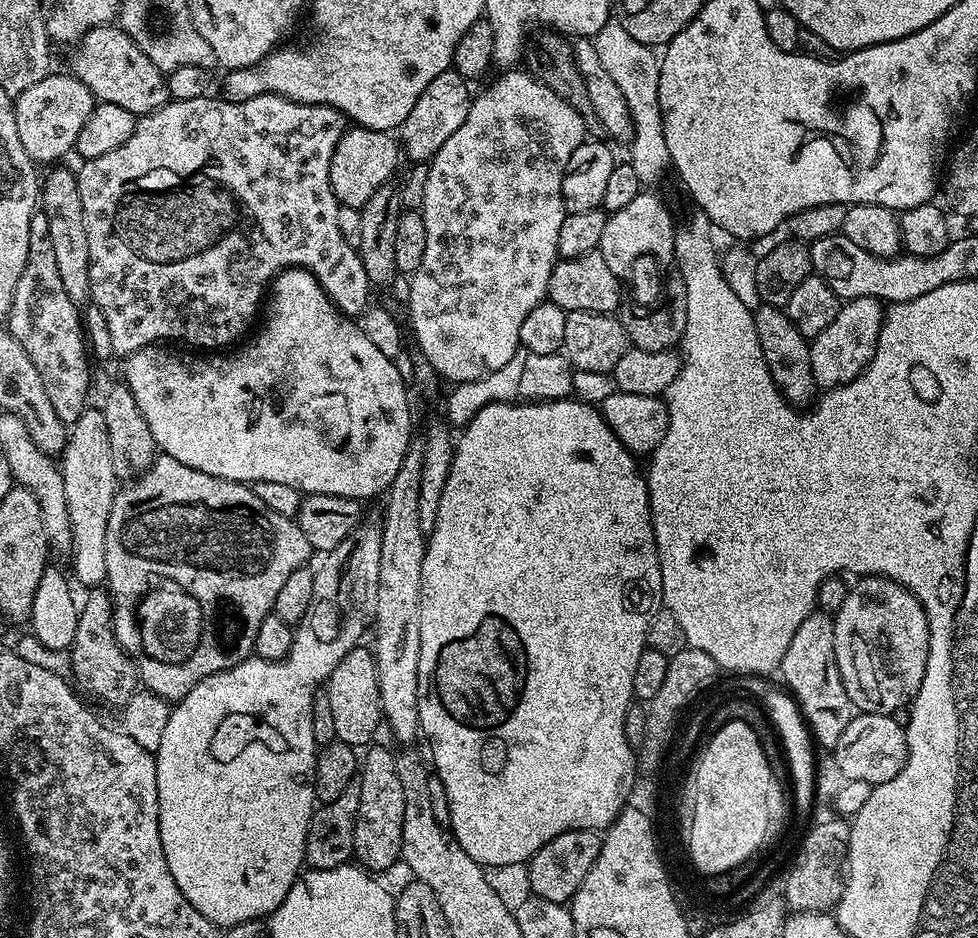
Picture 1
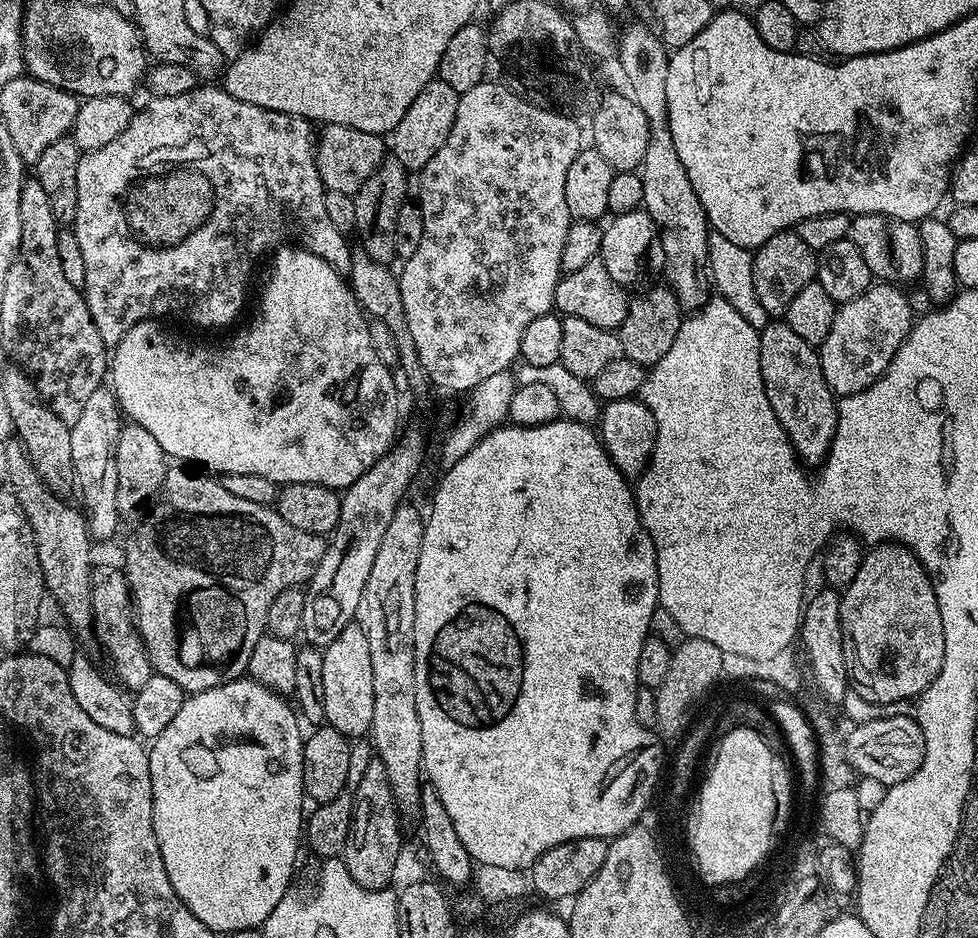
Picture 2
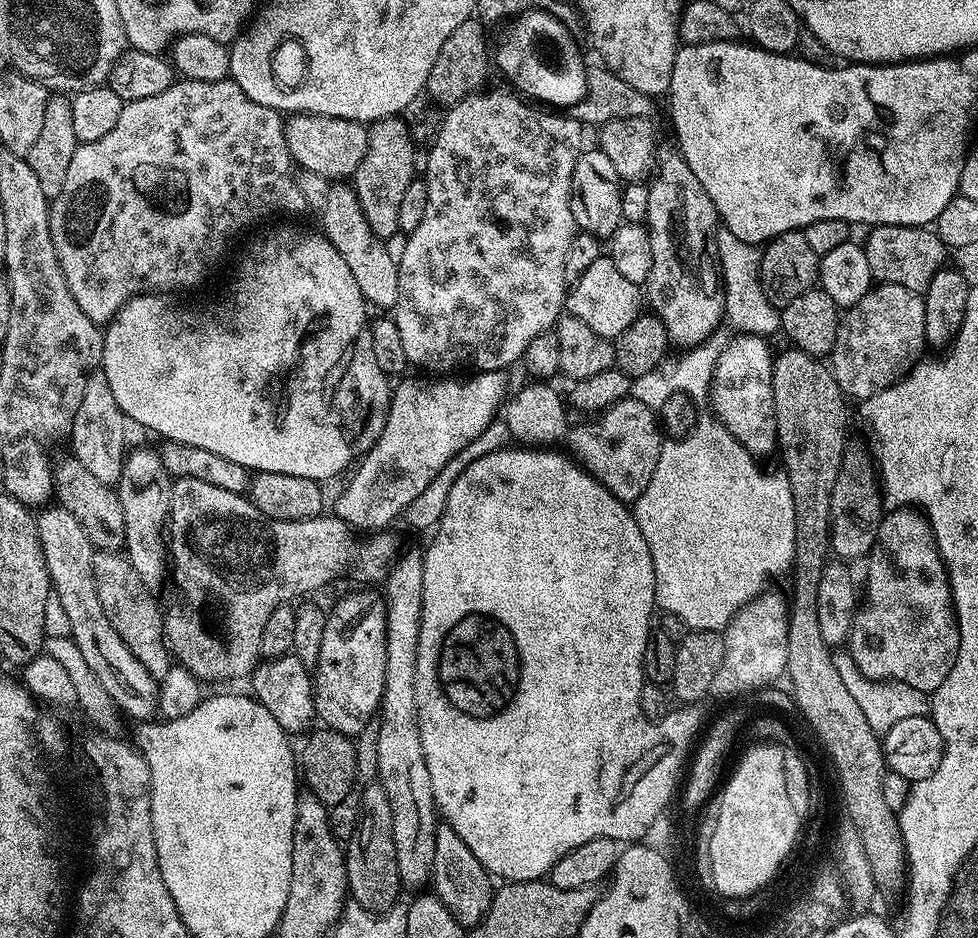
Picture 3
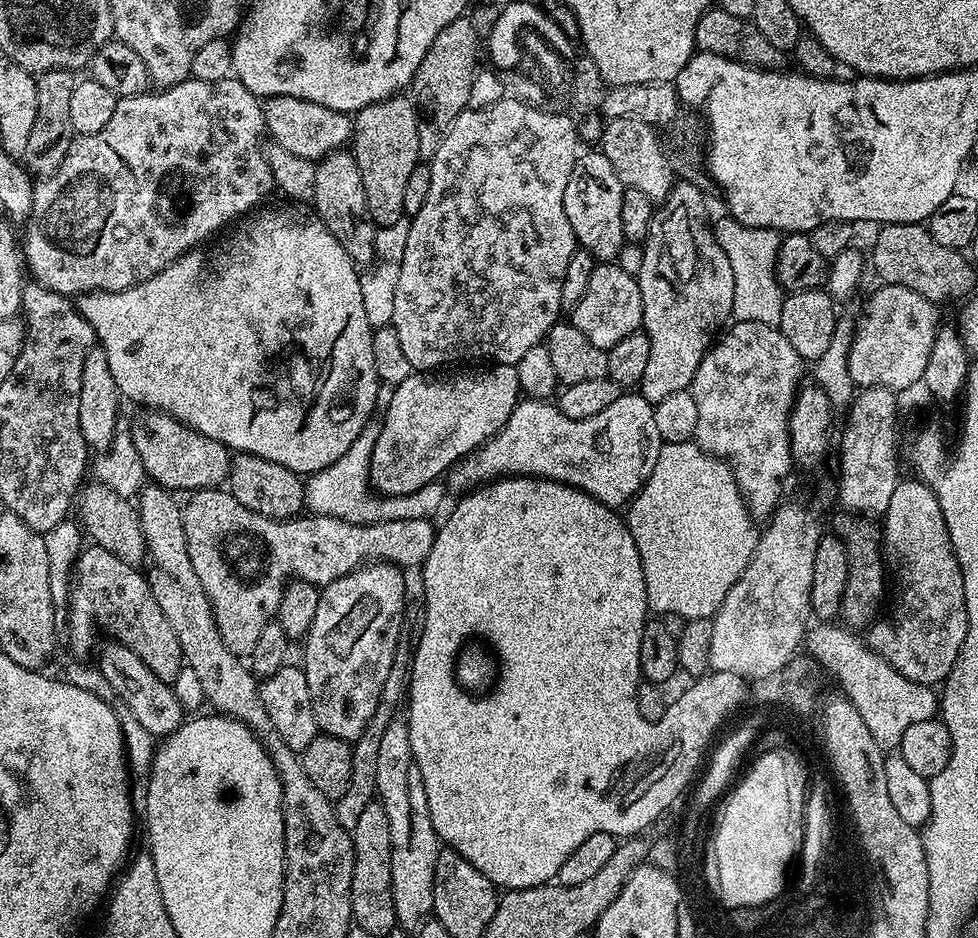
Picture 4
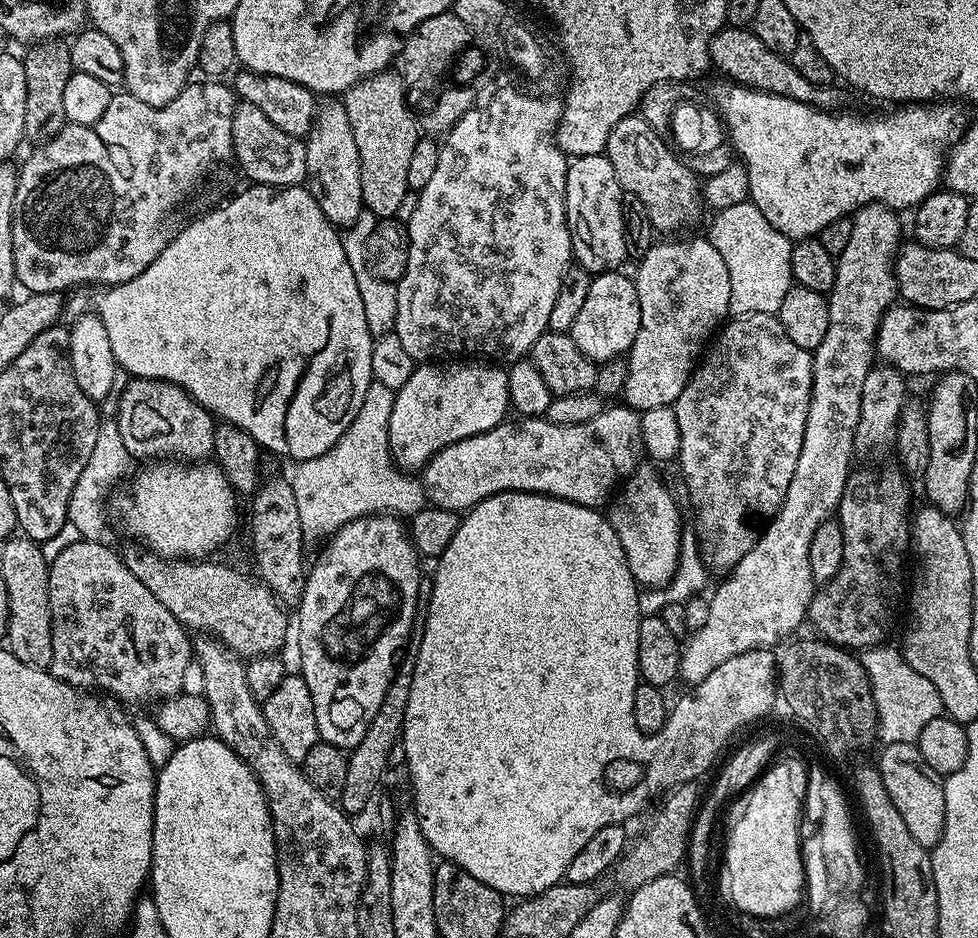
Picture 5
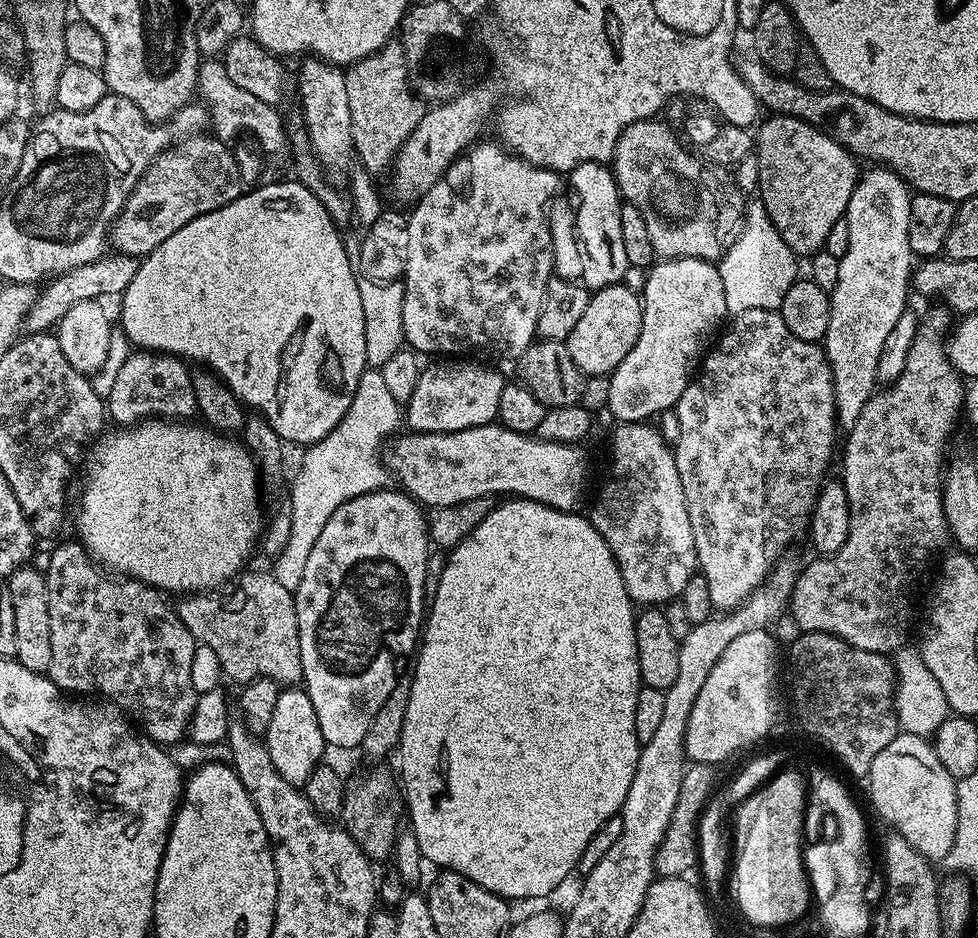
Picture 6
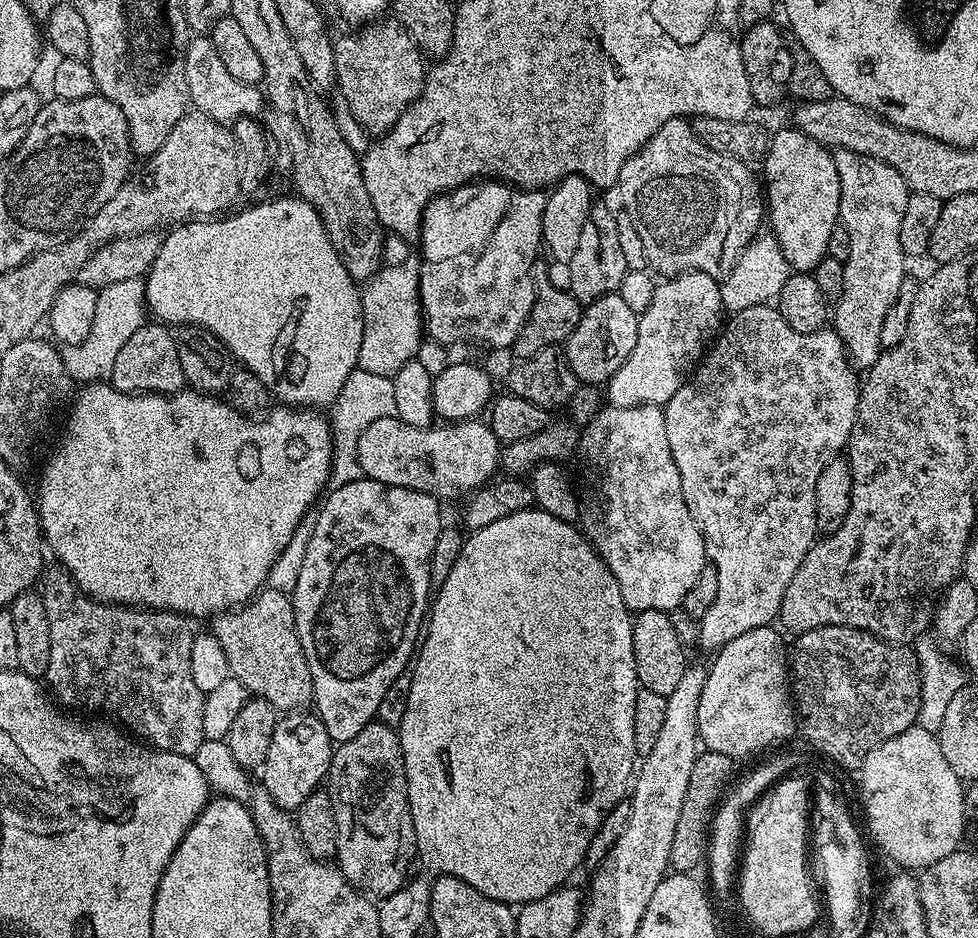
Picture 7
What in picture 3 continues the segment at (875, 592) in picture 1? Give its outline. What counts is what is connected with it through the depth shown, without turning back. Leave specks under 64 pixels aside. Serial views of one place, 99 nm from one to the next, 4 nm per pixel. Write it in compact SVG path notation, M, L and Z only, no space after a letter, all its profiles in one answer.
M896 506L891 511L880 517L876 541L866 557L868 569L864 572L864 584L862 580L862 599L852 619L846 649L856 663L855 671L867 679L905 683L931 694L946 678L956 655L956 647L961 643L956 610L952 606L952 588L927 519L910 506Z

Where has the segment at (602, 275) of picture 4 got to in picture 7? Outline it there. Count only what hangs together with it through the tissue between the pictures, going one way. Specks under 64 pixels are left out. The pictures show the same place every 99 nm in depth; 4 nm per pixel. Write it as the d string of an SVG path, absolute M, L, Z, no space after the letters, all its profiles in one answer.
M619 291L608 292L605 296L591 301L581 311L578 326L574 326L574 334L563 345L564 357L568 359L570 370L574 370L577 381L586 384L603 385L630 358L630 350L634 350L634 342L638 342L639 315L626 306L625 299Z

